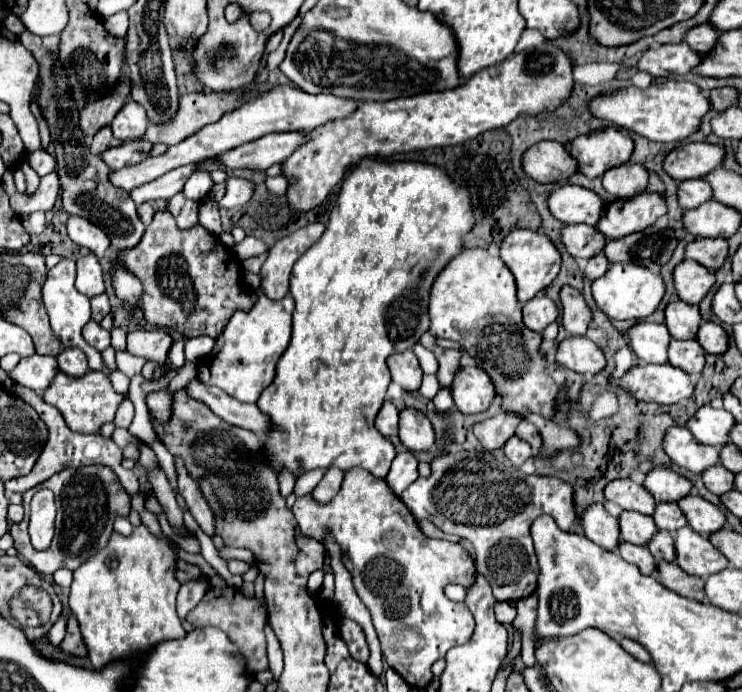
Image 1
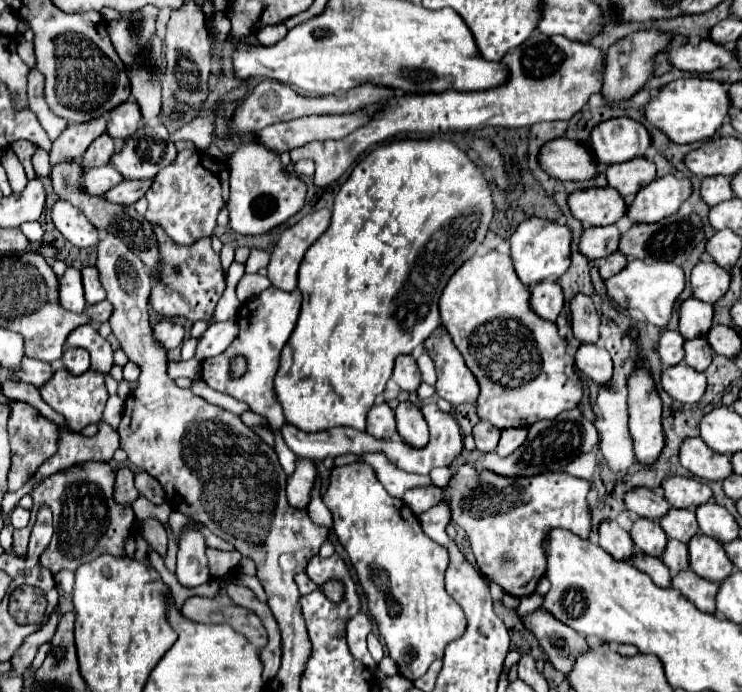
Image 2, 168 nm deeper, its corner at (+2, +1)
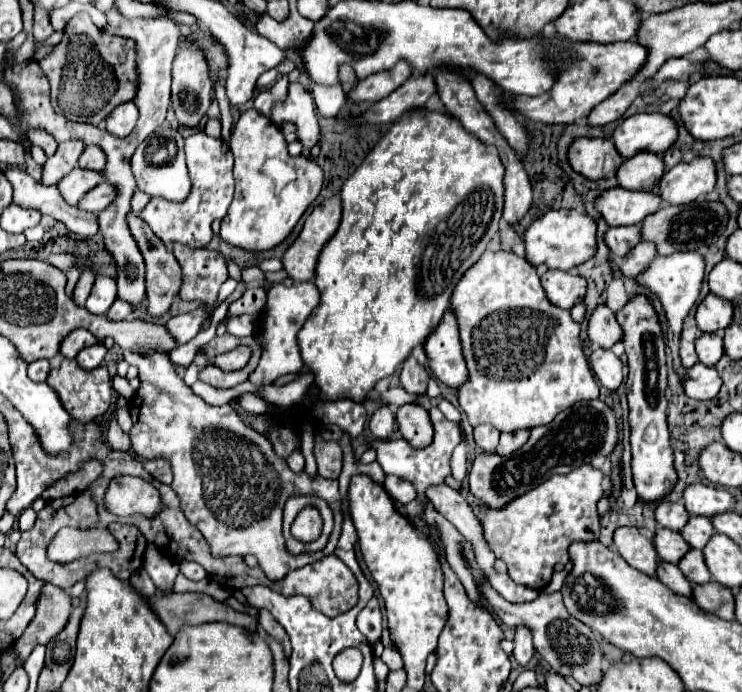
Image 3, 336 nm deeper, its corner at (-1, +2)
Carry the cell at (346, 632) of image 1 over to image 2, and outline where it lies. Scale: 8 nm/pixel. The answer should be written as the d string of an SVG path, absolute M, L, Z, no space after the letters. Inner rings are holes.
M357 613L353 619L349 619L347 623L347 643L349 643L349 651L353 653L353 657L361 659L361 663L365 663L371 671L377 667L377 663L371 659L369 651L367 651L367 635L373 629L373 621L367 613Z

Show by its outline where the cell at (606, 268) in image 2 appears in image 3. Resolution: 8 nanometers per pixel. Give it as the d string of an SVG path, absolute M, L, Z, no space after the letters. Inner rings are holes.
M638 242L624 258L624 262L618 266L620 274L622 276L628 276L628 278L634 278L638 276L650 262L652 258L656 256L656 248L654 244L650 242Z

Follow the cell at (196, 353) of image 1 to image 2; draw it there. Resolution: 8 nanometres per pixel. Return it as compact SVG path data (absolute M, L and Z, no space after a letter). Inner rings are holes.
M225 321L225 323L211 325L199 339L195 359L205 361L209 357L223 353L233 343L233 339L237 337L237 331L239 331L237 321Z

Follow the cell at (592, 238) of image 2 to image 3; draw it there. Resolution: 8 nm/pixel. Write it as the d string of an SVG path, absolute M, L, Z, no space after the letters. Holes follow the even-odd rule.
M634 224L634 226L608 228L608 232L604 234L604 242L612 254L626 256L626 252L640 242L640 224L638 226Z

